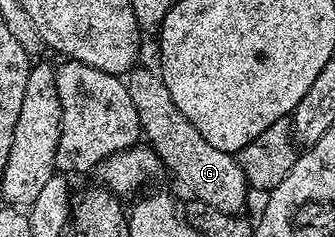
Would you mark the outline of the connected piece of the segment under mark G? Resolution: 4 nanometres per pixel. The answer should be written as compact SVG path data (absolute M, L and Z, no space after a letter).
M136 67L125 77L129 99L133 99L137 107L139 128L146 144L158 155L169 173L171 169L172 175L191 192L194 200L209 203L209 207L217 207L217 211L242 214L249 194L245 171L241 171L238 160L232 154L213 147L213 143L209 143L209 139L205 139L205 135L201 135L201 131L197 131L185 115L181 115L162 76L151 69Z

